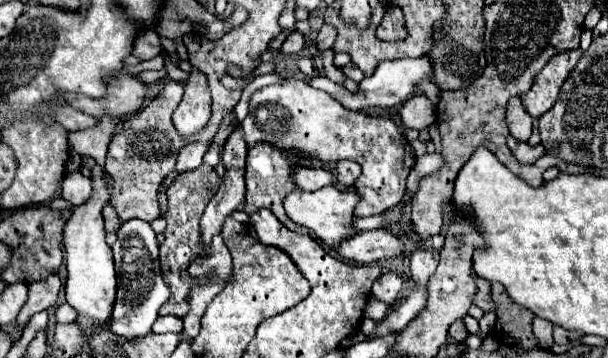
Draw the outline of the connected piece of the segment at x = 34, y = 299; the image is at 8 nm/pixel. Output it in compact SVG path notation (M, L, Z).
M50 275L48 279L42 279L42 281L36 281L36 283L30 283L30 285L32 285L32 289L30 289L28 301L24 303L22 311L16 317L20 331L28 325L28 321L32 319L34 313L40 313L40 311L44 311L44 309L48 309L56 303L62 281L60 281L58 275Z

